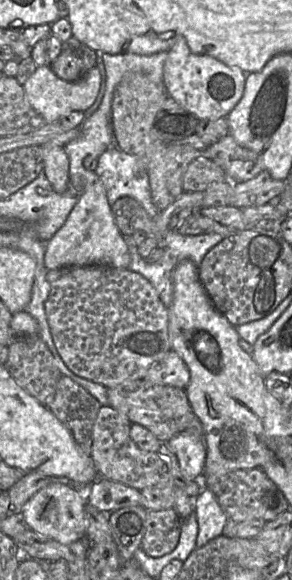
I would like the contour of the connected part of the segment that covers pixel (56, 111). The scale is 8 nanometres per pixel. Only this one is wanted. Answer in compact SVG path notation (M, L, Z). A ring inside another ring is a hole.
M38 66L22 85L31 107L46 123L53 123L72 111L86 111L95 102L100 84L101 76L97 67L90 69L80 80L67 82L57 77L50 66Z

